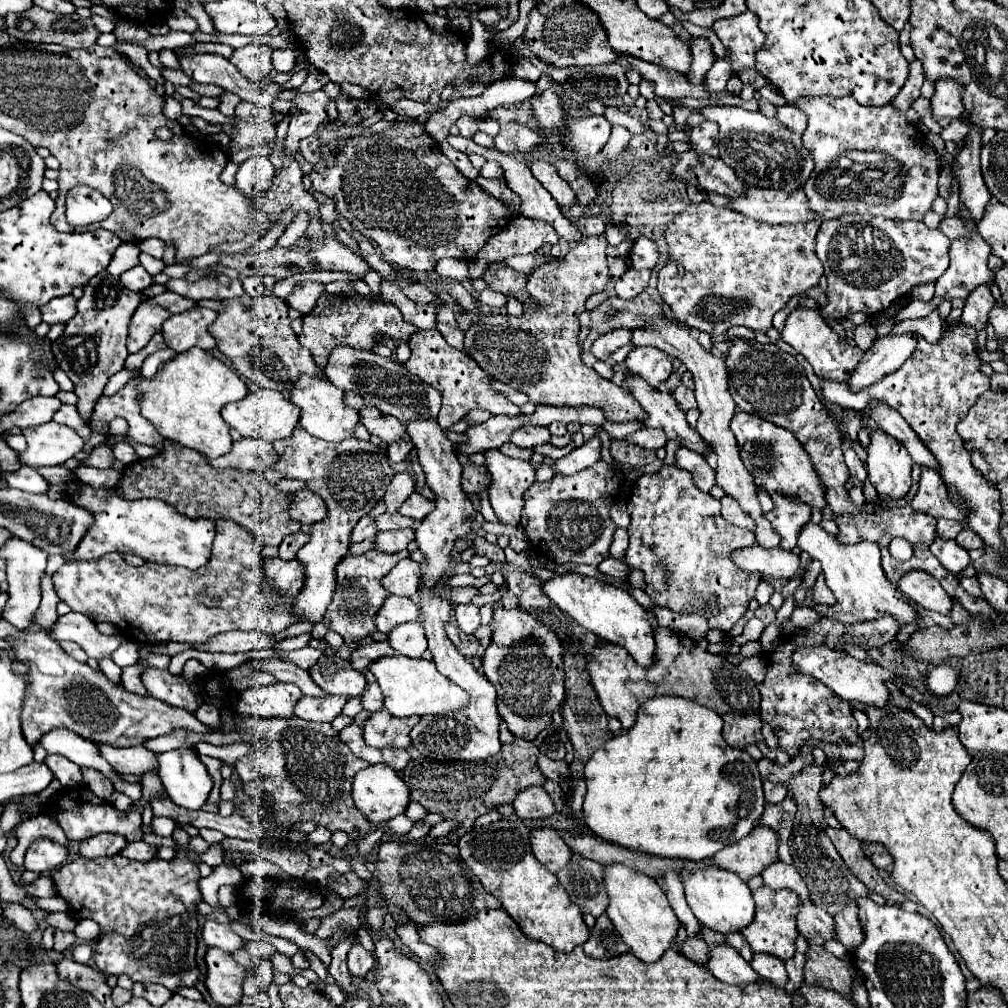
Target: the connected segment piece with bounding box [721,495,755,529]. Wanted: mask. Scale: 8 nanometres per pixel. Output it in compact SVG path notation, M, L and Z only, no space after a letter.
M725 495L721 499L721 505L723 505L721 515L723 515L725 521L729 521L729 523L733 523L737 527L743 527L743 529L753 529L755 527L755 523L751 521L751 517L739 509L739 505L737 505L735 499L731 499L731 497Z

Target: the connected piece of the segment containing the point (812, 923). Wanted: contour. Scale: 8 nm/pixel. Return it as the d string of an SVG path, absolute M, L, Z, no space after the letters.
M803 901L797 913L797 929L809 943L823 945L827 939L835 937L833 933L833 917L813 901Z

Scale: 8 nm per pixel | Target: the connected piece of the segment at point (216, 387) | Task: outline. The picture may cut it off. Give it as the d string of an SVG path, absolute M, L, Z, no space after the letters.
M199 347L175 355L155 373L153 379L141 379L139 391L141 391L141 415L149 419L165 439L171 439L183 447L191 447L209 457L219 457L231 449L229 425L221 417L221 407L231 401L239 401L249 393L245 381L231 367L227 367L223 361L219 361L209 351L203 351Z

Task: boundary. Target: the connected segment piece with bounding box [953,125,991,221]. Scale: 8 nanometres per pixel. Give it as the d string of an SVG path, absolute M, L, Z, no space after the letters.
M977 125L969 127L969 133L965 137L965 147L961 149L961 153L957 155L955 165L953 165L959 185L961 185L959 197L967 205L967 209L971 209L973 221L979 221L979 217L983 215L983 209L991 201L991 193L983 183L983 175L981 175L981 167L979 167L981 135L983 135L981 127L977 127Z

